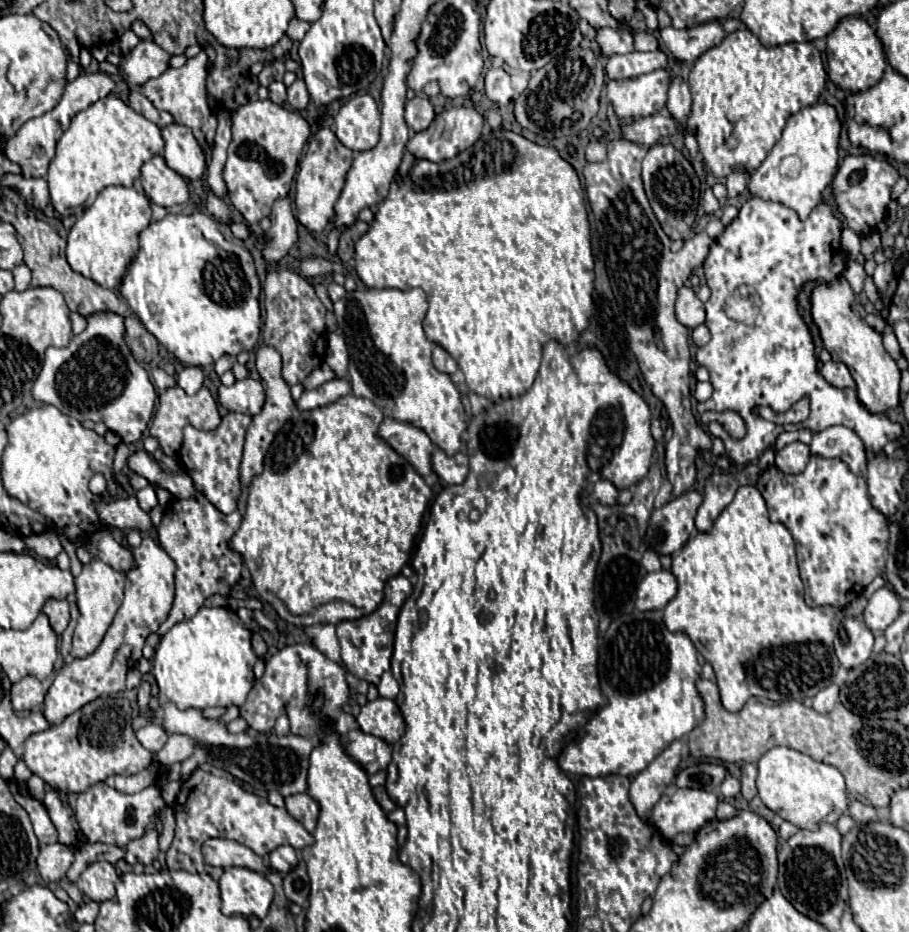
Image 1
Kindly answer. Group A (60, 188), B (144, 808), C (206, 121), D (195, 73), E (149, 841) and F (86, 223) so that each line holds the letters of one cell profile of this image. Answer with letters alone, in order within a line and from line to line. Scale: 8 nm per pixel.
A
B
C D
E
F

